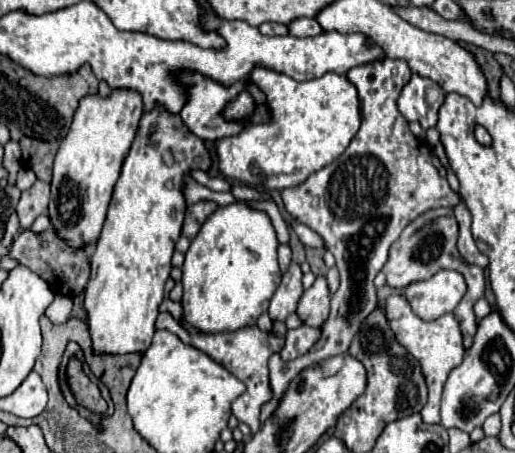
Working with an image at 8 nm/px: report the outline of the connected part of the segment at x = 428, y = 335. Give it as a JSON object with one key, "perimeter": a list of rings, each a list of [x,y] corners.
{"perimeter":[[[389,296],[385,300],[385,310],[387,310],[387,320],[391,324],[391,330],[395,332],[395,338],[399,340],[399,344],[403,344],[421,364],[421,372],[427,380],[427,388],[429,388],[429,400],[421,410],[423,422],[427,424],[437,424],[439,422],[439,408],[441,408],[441,392],[443,392],[443,384],[451,372],[451,368],[459,366],[463,362],[465,356],[465,348],[463,348],[463,334],[459,328],[459,320],[455,314],[443,314],[441,318],[433,320],[433,322],[423,322],[419,320],[419,316],[413,314],[409,302],[405,300],[405,296]]]}

